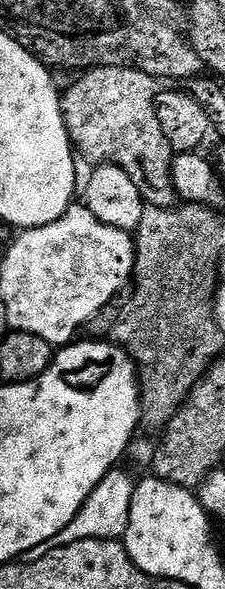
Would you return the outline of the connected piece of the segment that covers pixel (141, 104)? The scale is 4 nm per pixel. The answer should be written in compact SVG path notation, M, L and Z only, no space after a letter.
M93 66L62 94L60 107L73 147L93 164L121 166L150 206L177 205L172 179L174 152L156 115L157 79L130 66Z

